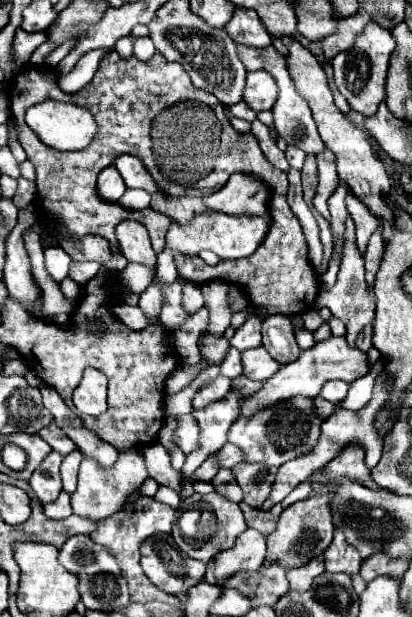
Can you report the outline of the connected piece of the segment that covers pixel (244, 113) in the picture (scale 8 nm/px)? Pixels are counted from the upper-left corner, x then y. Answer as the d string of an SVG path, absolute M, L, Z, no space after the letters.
M243 101L228 107L228 111L233 116L251 123L257 118L257 114Z

